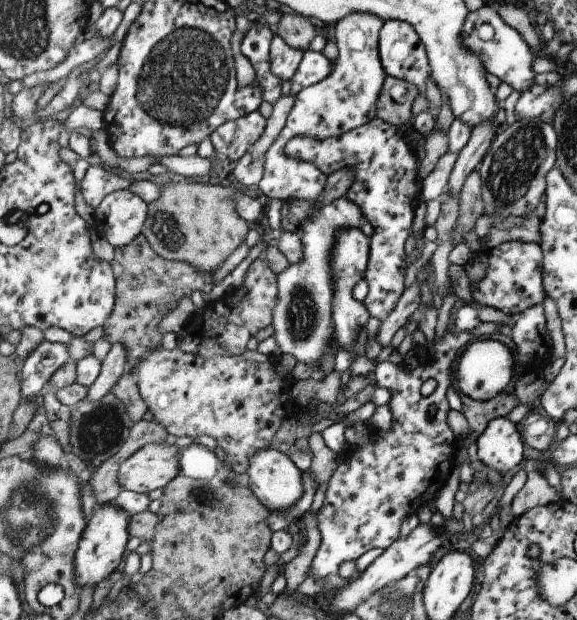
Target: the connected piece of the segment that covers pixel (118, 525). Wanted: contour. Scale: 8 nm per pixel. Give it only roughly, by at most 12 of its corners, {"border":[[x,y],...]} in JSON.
{"border":[[94,510],[76,554],[82,590],[108,579],[131,538],[130,514]]}

